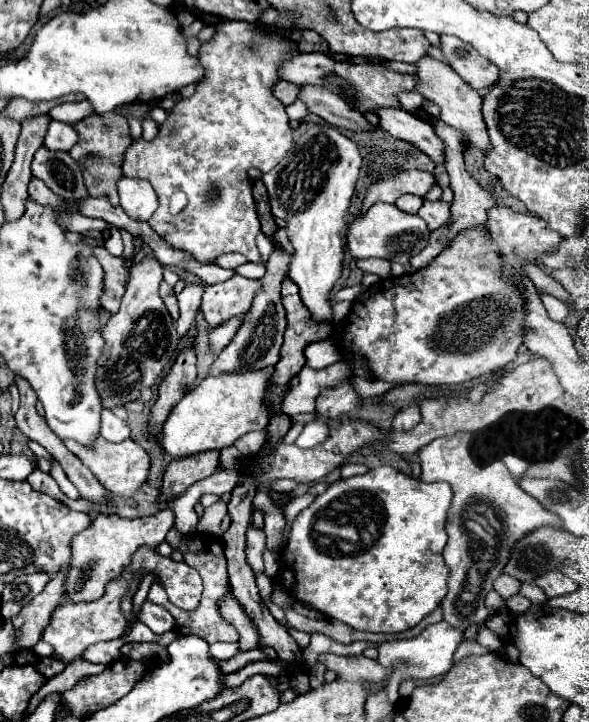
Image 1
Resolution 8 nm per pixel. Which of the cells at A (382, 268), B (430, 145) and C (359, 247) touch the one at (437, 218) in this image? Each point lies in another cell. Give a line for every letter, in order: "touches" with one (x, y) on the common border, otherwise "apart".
A: apart
B: apart
C: touches (424, 222)

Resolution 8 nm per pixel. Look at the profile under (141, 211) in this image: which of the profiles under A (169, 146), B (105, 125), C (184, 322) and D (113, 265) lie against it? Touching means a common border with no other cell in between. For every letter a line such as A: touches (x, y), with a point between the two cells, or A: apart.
A: touches (153, 189)
B: touches (116, 190)
C: apart
D: apart

